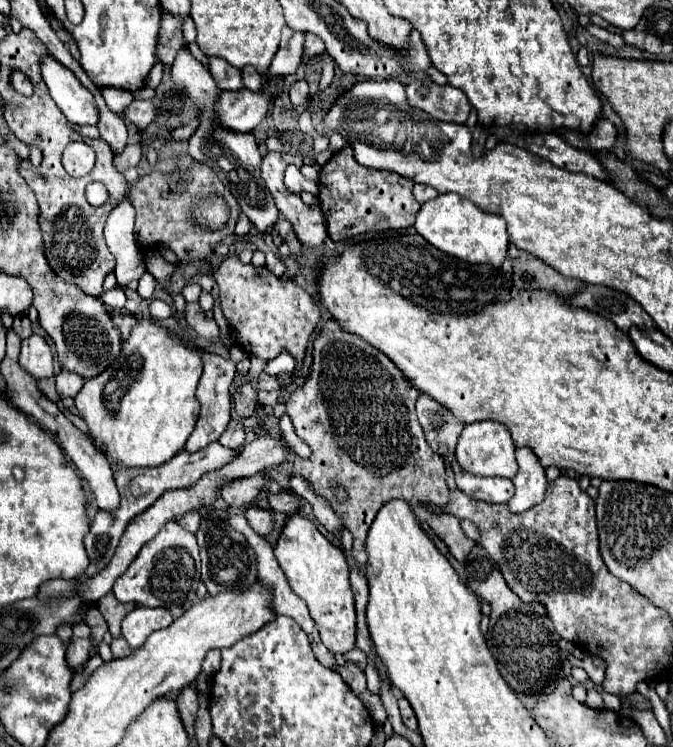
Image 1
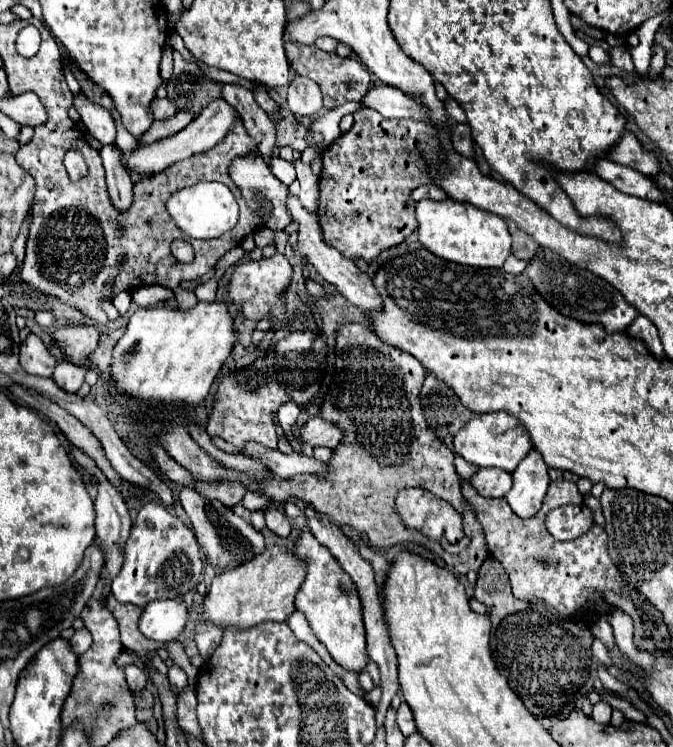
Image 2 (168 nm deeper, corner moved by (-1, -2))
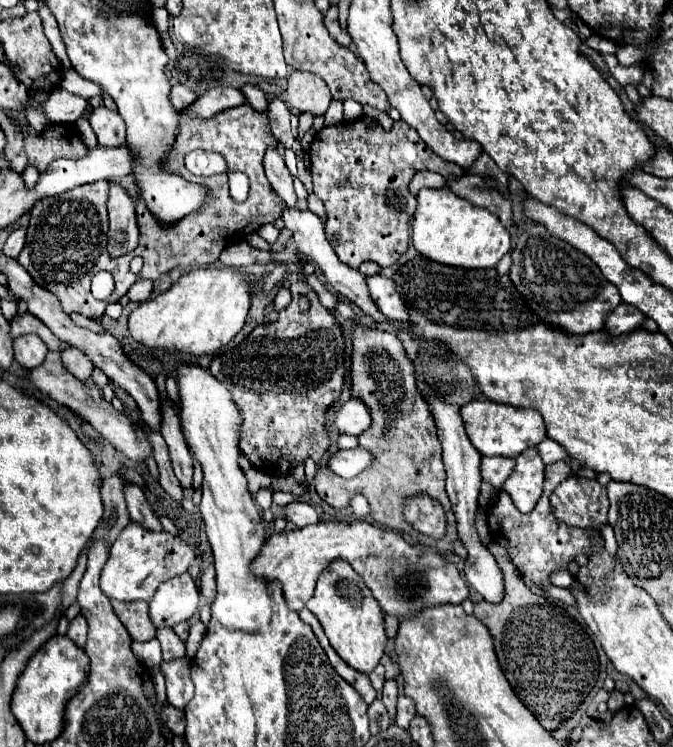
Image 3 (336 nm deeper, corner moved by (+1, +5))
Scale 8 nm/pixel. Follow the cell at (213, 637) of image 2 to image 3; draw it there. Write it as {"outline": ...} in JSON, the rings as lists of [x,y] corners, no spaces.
{"outline":[[[214,566],[204,568],[200,582],[202,582],[202,592],[204,592],[206,600],[212,602],[214,596],[216,596],[216,572],[214,572]]]}

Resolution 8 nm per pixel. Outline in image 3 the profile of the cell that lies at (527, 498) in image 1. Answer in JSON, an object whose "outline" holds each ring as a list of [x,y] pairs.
{"outline":[[[536,448],[526,450],[526,454],[520,454],[516,458],[514,472],[504,482],[504,490],[510,494],[512,502],[520,512],[530,512],[540,494],[542,494],[542,482],[544,482],[544,462]]]}

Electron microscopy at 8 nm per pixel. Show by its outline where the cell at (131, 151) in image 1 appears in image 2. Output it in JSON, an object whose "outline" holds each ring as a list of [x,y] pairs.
{"outline":[[[180,111],[178,115],[170,117],[170,119],[164,119],[164,121],[154,121],[154,125],[150,127],[148,133],[142,135],[140,141],[144,143],[150,143],[150,141],[156,141],[160,137],[170,137],[170,135],[176,135],[178,131],[182,131],[192,119],[196,117],[196,113],[188,113],[188,111]]]}

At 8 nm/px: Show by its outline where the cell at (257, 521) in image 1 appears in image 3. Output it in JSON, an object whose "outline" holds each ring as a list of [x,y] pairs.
{"outline":[[[292,502],[284,506],[284,518],[294,524],[296,528],[304,528],[308,524],[316,524],[318,522],[318,514],[316,510],[306,504],[306,502]]]}

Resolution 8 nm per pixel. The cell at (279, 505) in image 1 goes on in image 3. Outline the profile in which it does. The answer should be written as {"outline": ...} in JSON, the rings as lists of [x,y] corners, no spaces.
{"outline":[[[357,494],[350,501],[353,505],[353,513],[357,518],[364,518],[370,514],[369,504],[364,496]]]}

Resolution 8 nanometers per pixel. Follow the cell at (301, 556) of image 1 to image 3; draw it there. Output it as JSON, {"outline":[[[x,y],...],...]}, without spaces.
{"outline":[[[342,560],[330,562],[322,570],[316,582],[314,596],[306,602],[306,608],[318,618],[332,648],[340,654],[340,658],[348,666],[364,674],[370,674],[374,670],[388,642],[386,632],[384,632],[384,618],[382,618],[382,610],[378,602],[374,600],[372,592],[366,588],[362,576],[356,574],[350,564]]]}

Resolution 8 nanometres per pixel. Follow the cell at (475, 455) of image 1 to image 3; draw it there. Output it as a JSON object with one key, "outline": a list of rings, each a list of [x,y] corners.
{"outline":[[[474,400],[460,408],[466,434],[470,442],[474,442],[474,448],[482,456],[506,456],[516,458],[526,448],[538,446],[546,438],[546,428],[542,422],[542,416],[536,410],[518,410],[514,406],[496,404],[490,400]]]}

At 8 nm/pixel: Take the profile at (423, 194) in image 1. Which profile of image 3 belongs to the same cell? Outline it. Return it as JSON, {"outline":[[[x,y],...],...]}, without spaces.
{"outline":[[[418,172],[418,174],[414,174],[414,178],[410,182],[410,192],[418,194],[422,188],[438,190],[438,188],[444,188],[444,186],[446,186],[446,180],[440,174],[436,174],[436,172]]]}

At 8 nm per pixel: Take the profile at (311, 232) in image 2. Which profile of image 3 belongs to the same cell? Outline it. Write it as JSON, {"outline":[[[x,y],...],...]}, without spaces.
{"outline":[[[374,274],[374,276],[366,276],[366,284],[370,290],[370,298],[376,302],[378,310],[386,318],[400,320],[400,322],[408,320],[408,312],[406,312],[402,300],[400,300],[400,294],[396,292],[396,286],[390,278]]]}

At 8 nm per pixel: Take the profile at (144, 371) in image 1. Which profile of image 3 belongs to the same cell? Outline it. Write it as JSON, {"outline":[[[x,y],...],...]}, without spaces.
{"outline":[[[194,268],[164,294],[142,302],[128,320],[134,342],[158,352],[188,352],[194,358],[216,354],[244,326],[254,282],[232,268]]]}

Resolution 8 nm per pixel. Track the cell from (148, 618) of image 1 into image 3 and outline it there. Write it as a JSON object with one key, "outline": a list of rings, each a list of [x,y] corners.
{"outline":[[[190,574],[164,582],[150,600],[150,618],[156,628],[172,628],[186,622],[198,610],[200,596]]]}

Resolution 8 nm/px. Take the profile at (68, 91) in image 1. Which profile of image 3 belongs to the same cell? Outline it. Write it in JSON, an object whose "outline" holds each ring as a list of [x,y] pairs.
{"outline":[[[100,106],[94,108],[88,116],[90,126],[98,138],[98,144],[102,146],[120,146],[126,140],[126,128],[124,120],[118,112],[110,112],[108,108]]]}

